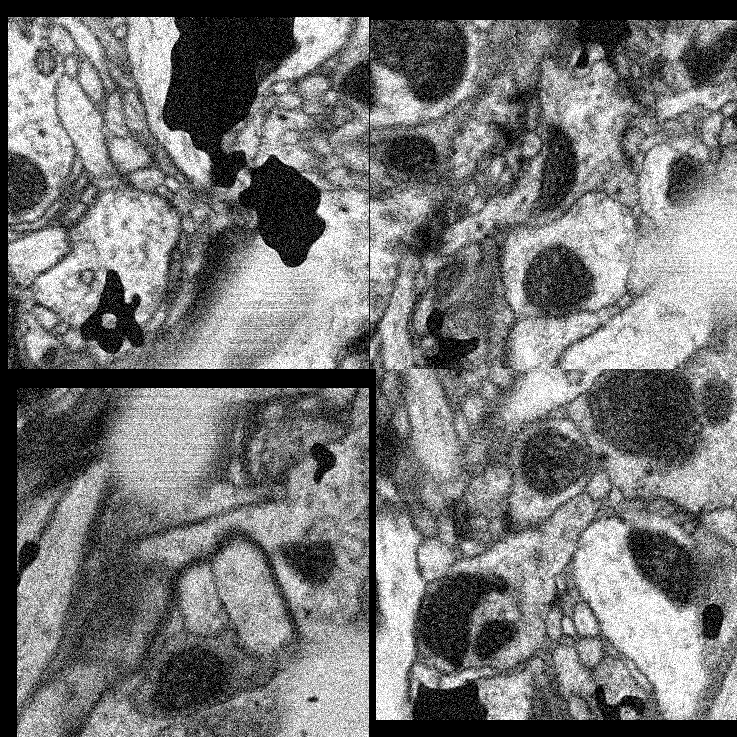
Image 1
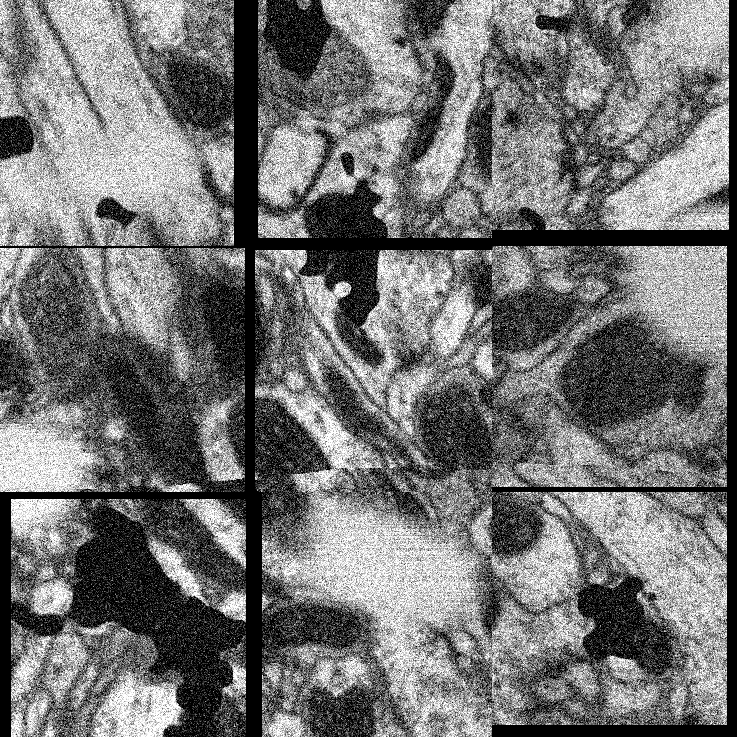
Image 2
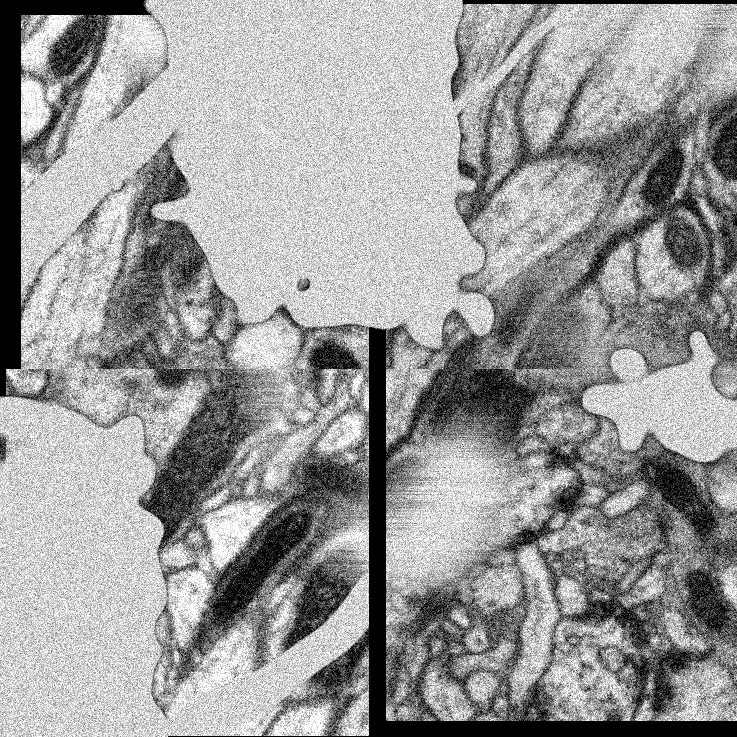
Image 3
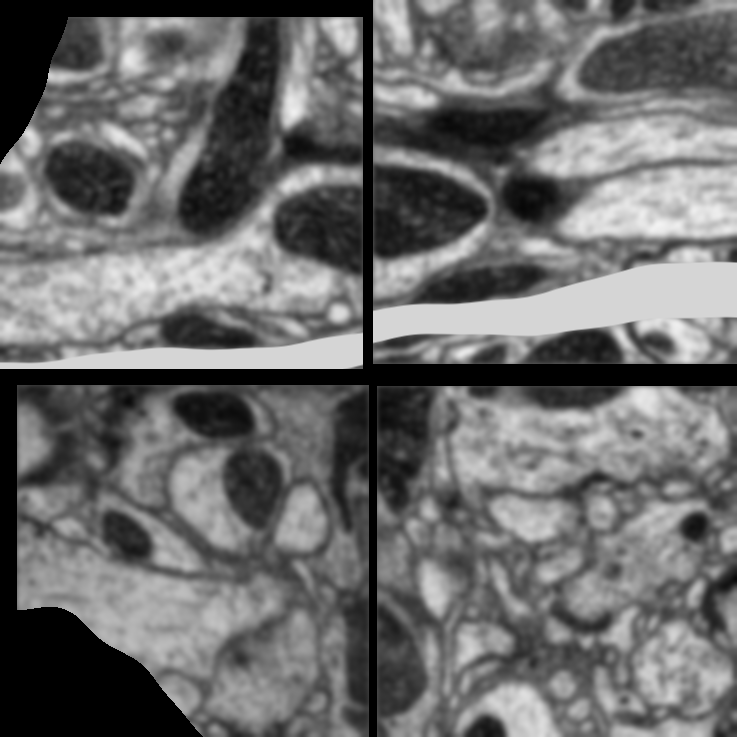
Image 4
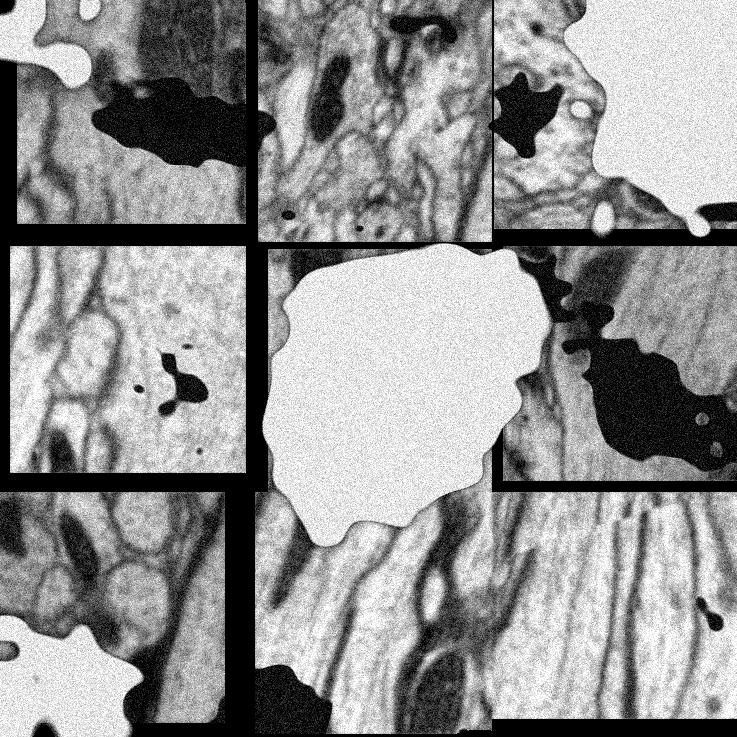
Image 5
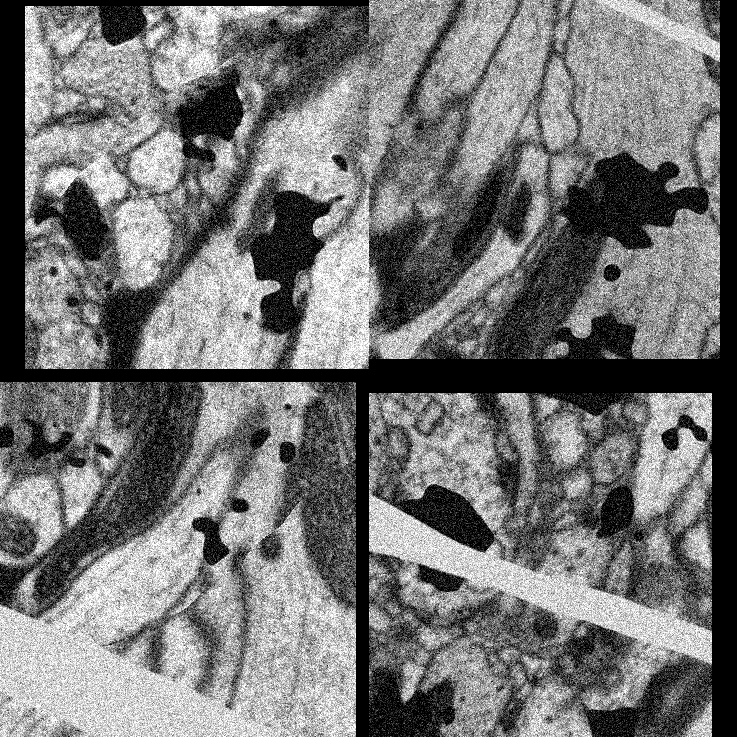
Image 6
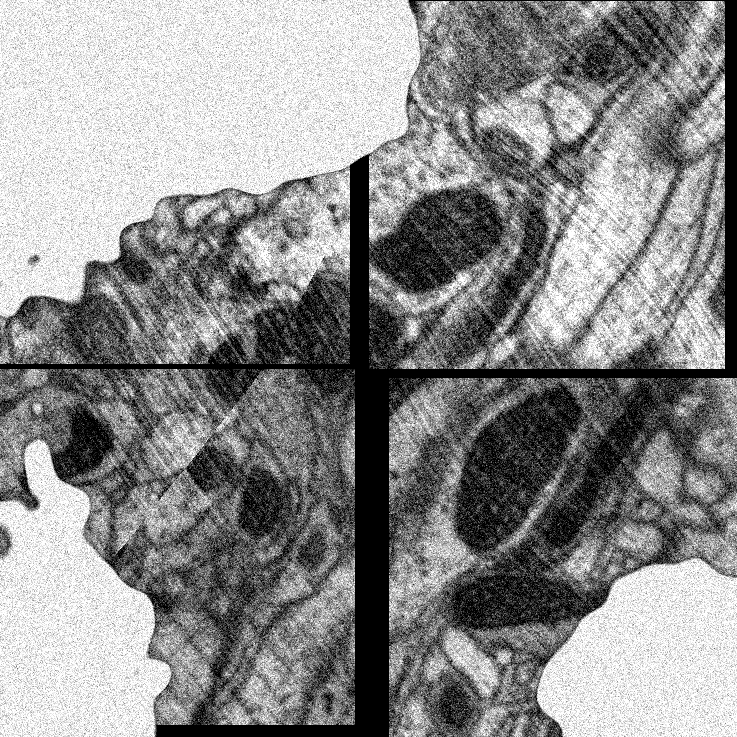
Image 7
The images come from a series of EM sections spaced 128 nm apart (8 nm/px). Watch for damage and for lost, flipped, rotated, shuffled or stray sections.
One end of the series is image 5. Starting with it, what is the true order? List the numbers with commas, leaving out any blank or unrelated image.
5, 6, 3, 7, 4, 2, 1

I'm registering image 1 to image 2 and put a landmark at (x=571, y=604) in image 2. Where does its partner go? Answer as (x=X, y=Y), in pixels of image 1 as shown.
(x=625, y=206)

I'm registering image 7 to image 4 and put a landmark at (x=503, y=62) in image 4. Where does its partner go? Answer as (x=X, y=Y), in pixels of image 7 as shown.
(x=729, y=403)

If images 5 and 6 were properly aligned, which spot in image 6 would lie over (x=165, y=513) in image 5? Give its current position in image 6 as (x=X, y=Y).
(x=168, y=166)

